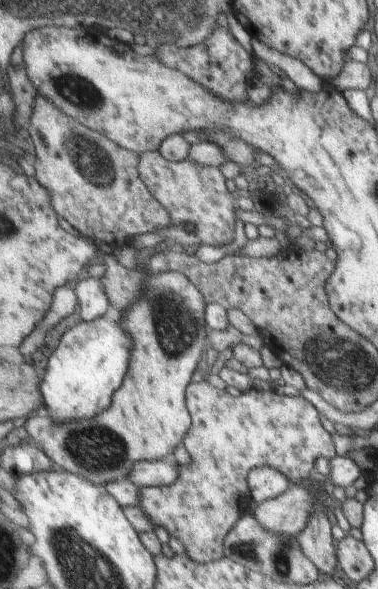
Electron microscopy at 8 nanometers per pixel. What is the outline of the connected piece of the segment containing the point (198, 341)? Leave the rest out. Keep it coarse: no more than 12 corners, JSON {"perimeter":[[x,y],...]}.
{"perimeter":[[145,271],[122,313],[133,359],[93,419],[23,419],[96,484],[171,457],[210,344],[186,273]]}

